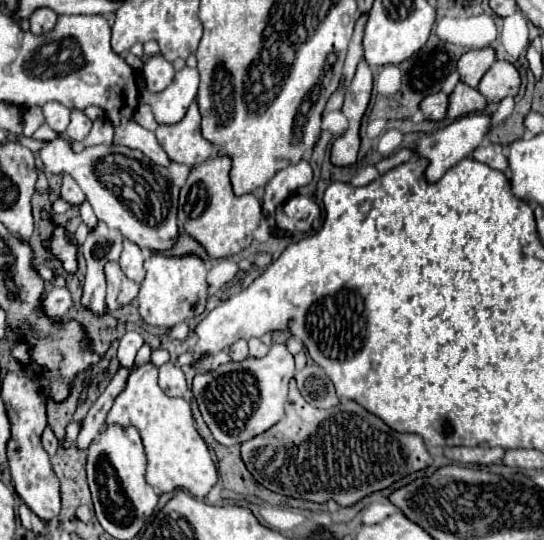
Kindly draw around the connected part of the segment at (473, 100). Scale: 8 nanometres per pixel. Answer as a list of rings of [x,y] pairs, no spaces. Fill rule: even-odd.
[[[457,83],[453,93],[449,95],[447,117],[457,119],[457,117],[463,117],[467,113],[479,113],[485,109],[485,105],[487,105],[487,101],[477,89],[463,85],[463,83]]]

